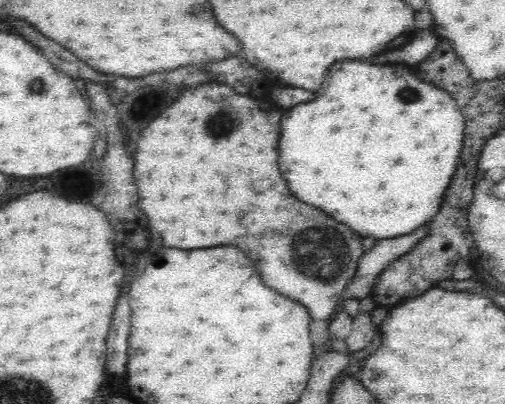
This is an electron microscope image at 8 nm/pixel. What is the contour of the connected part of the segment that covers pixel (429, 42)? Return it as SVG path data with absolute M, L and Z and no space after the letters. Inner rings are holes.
M422 30L416 34L414 40L410 40L404 48L388 52L384 56L376 56L376 58L368 58L368 64L374 66L382 66L382 64L404 64L406 68L412 70L424 62L430 52L436 48L438 38L434 34L430 34L428 30Z

